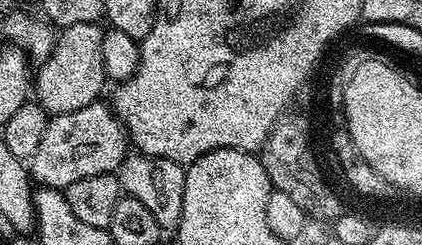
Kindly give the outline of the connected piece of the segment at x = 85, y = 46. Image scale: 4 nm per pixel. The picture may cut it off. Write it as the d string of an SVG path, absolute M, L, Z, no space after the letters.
M98 22L77 23L64 26L56 38L55 48L49 58L40 64L35 75L34 90L39 105L49 115L63 114L65 111L80 110L98 100L103 87L107 85L102 60L101 39L104 28Z

